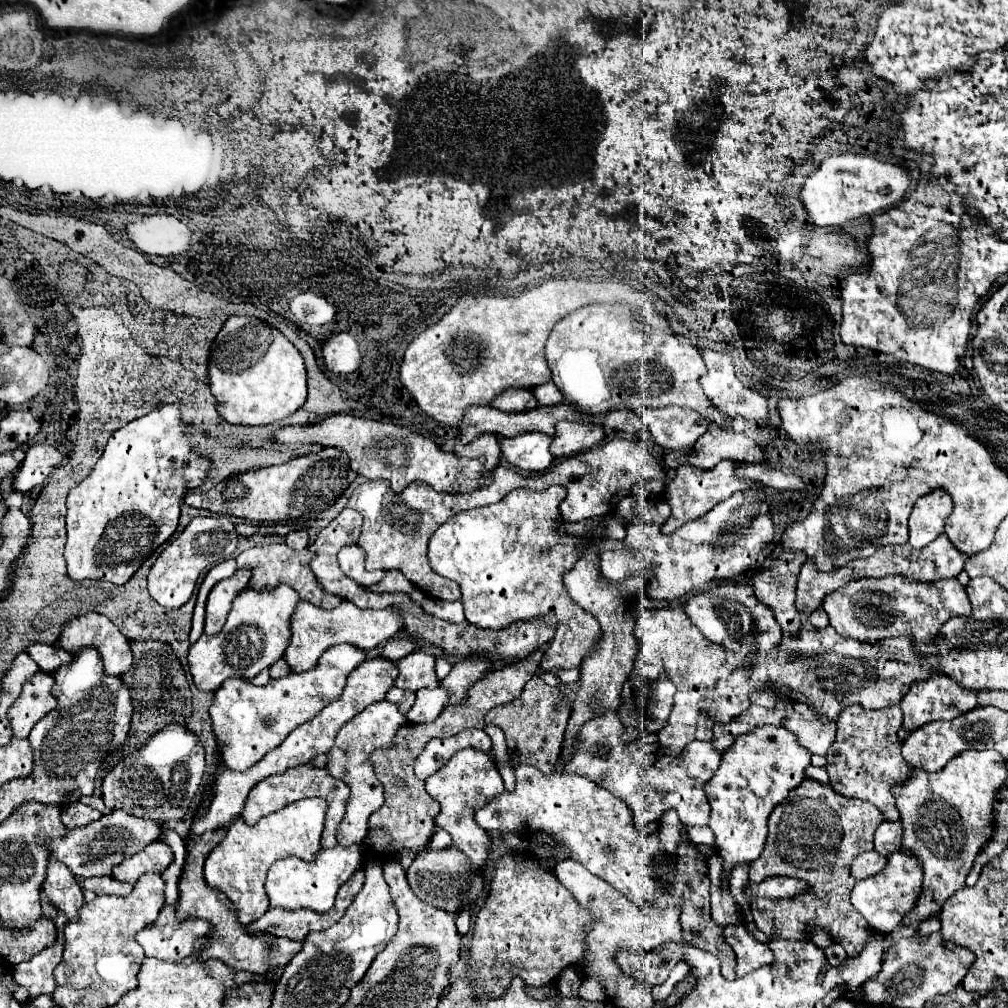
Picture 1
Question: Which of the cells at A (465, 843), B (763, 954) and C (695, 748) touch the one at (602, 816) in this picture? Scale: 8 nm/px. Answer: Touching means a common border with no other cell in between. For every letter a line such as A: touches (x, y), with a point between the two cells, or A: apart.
A: touches (481, 806)
B: touches (728, 943)
C: touches (607, 791)

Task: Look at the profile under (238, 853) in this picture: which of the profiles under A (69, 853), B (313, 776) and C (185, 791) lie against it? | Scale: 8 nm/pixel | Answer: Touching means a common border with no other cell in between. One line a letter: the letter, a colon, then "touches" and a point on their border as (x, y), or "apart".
A: apart
B: touches (292, 803)
C: apart

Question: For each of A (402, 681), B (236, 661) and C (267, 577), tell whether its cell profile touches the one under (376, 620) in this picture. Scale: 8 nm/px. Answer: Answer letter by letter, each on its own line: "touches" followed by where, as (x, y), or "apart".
A: apart
B: touches (289, 628)
C: touches (320, 607)

